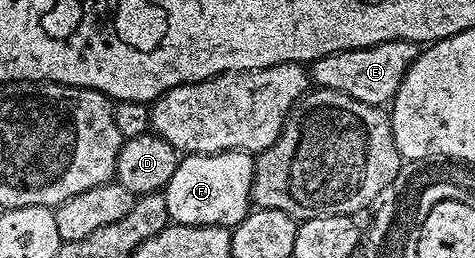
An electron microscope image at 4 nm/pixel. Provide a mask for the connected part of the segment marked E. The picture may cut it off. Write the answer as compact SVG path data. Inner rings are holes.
M388 41L362 49L345 49L312 62L311 81L314 86L351 95L351 99L359 99L359 103L385 107L399 91L418 52L419 45L415 41Z

